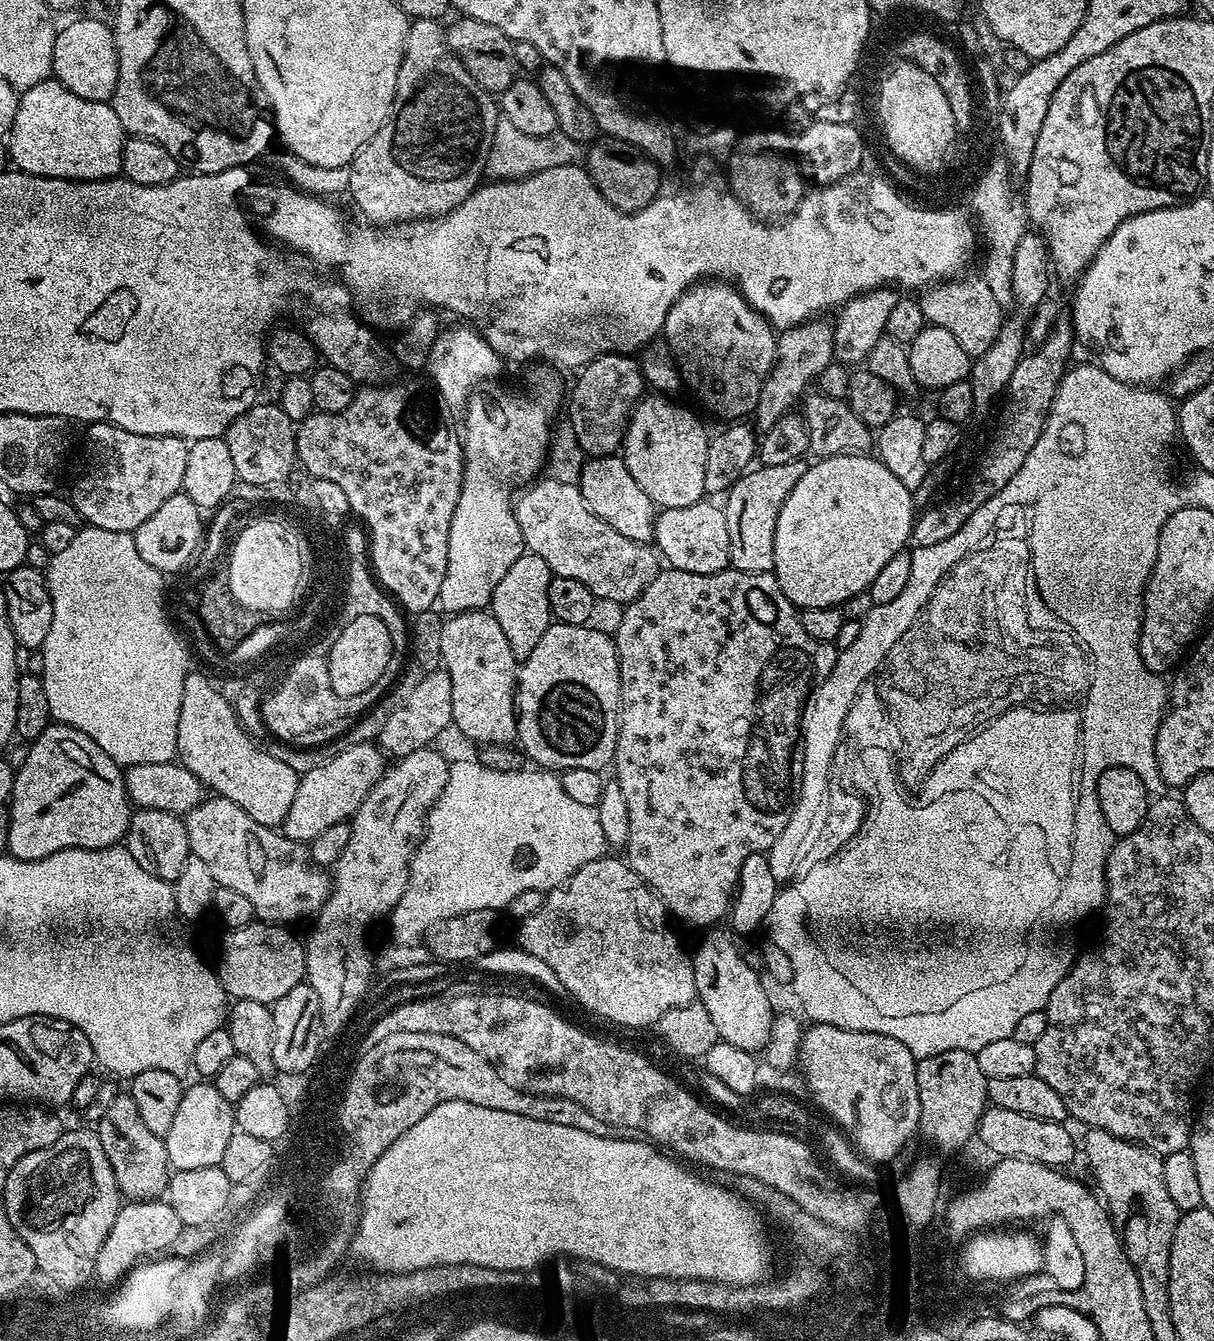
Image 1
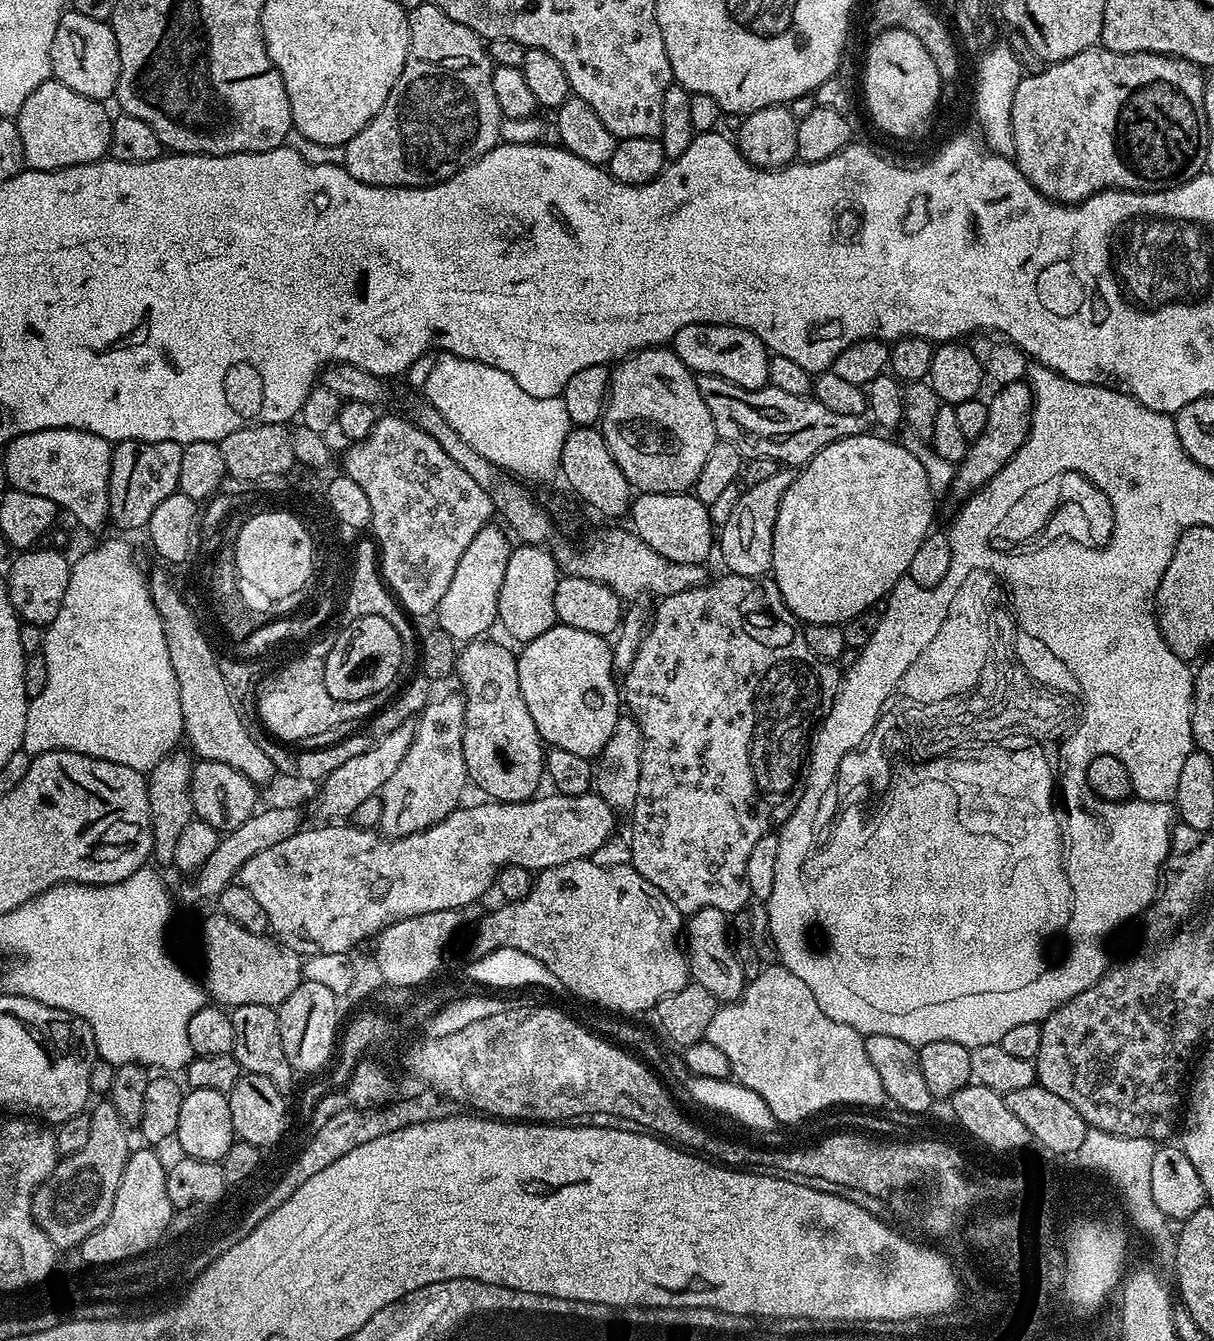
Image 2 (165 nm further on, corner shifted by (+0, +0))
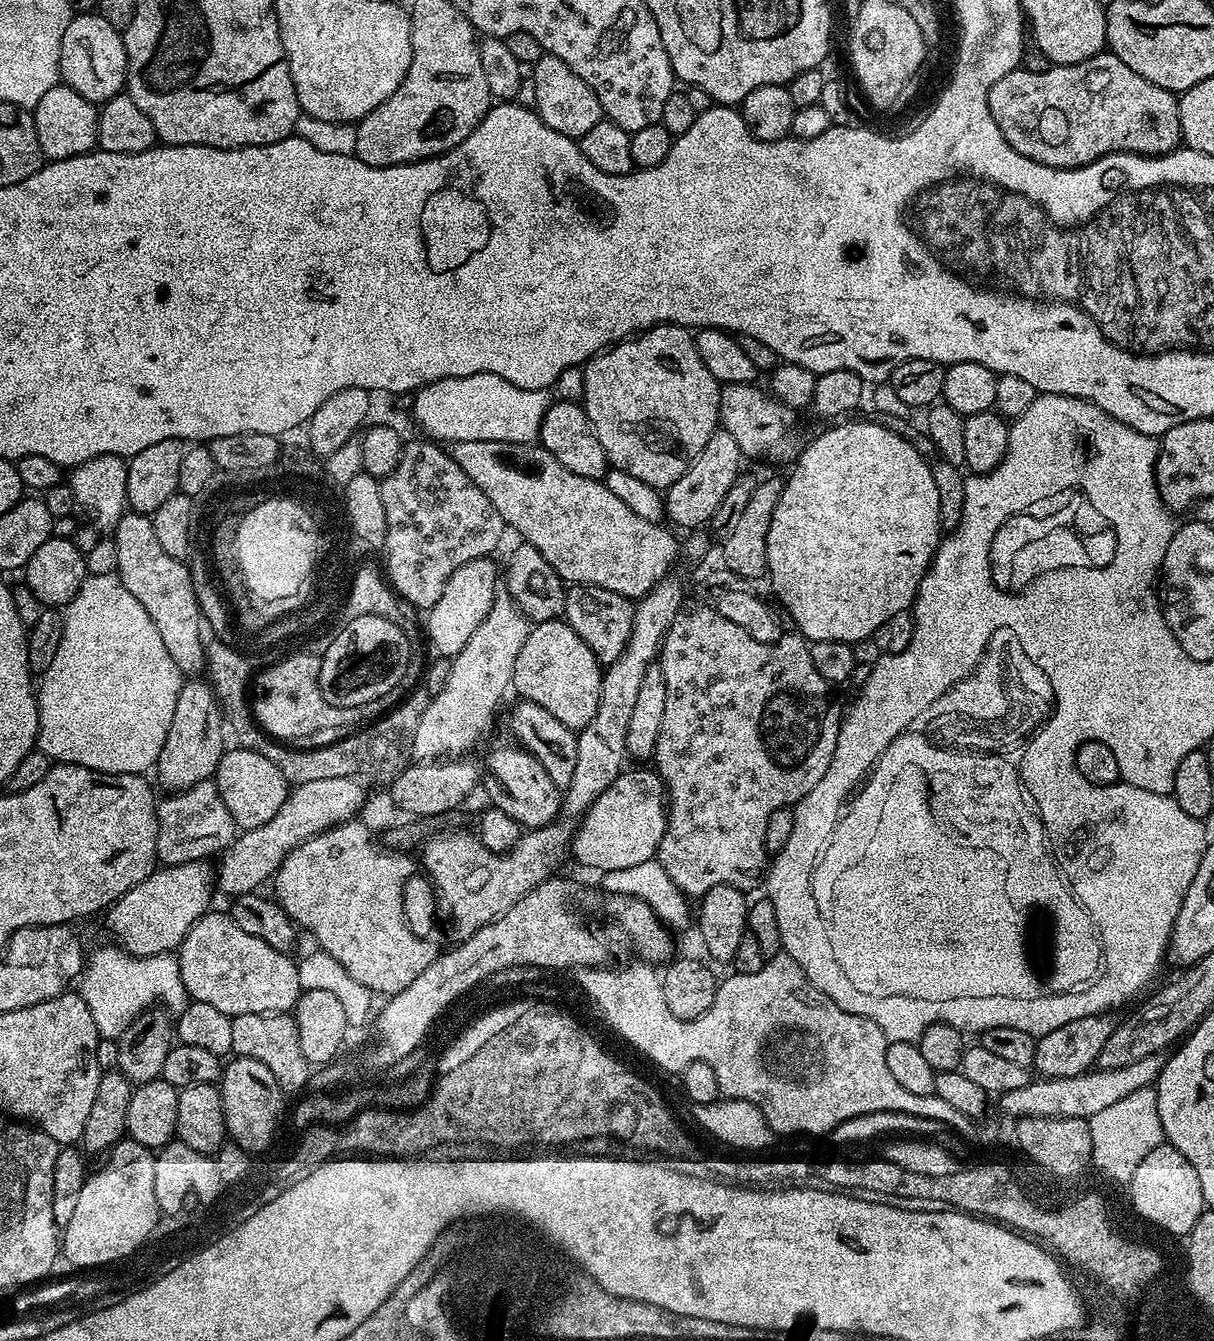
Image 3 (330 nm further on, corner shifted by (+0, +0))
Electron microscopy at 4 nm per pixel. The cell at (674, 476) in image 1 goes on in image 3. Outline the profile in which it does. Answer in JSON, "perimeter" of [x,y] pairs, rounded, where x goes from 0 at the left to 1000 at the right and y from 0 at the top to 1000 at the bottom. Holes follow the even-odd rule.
{"perimeter":[[[540,242],[537,245],[533,245],[516,254],[512,254],[510,257],[504,257],[503,260],[488,265],[484,271],[480,272],[481,275],[481,297],[479,304],[483,312],[488,315],[489,324],[493,330],[496,330],[496,336],[499,339],[502,347],[509,350],[516,350],[521,356],[526,356],[526,359],[532,359],[532,362],[541,365],[549,365],[570,346],[575,339],[578,339],[578,333],[585,330],[585,324],[588,324],[593,316],[593,292],[595,287],[592,283],[582,276],[582,270],[578,270],[578,264],[575,264],[572,250],[568,245],[563,245],[561,242]]]}

